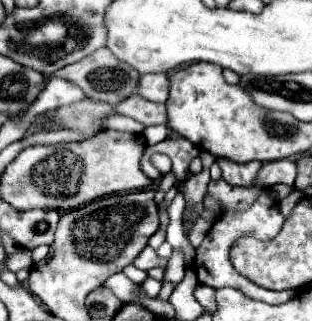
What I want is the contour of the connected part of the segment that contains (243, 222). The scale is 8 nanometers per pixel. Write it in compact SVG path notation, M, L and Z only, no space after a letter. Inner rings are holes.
M261 189L261 195L257 197L257 201L255 201L249 209L245 209L245 211L223 211L223 213L219 215L219 219L213 223L213 227L211 227L209 235L205 237L205 241L197 247L194 268L196 269L195 272L199 283L209 285L209 287L213 287L213 289L233 287L233 289L239 289L241 293L245 293L247 297L253 297L253 299L257 299L257 301L271 303L271 305L287 303L289 299L293 299L293 297L295 297L295 291L267 291L267 289L263 289L263 287L257 287L257 285L251 283L247 277L239 275L239 273L233 269L231 261L229 261L229 249L231 249L231 245L235 243L237 237L251 233L251 235L255 235L255 237L259 237L259 239L263 239L263 241L265 241L265 239L271 239L271 237L275 237L275 233L279 233L283 221L285 221L285 217L283 217L281 211L279 211L277 199L275 199L271 193L267 193L265 189Z

